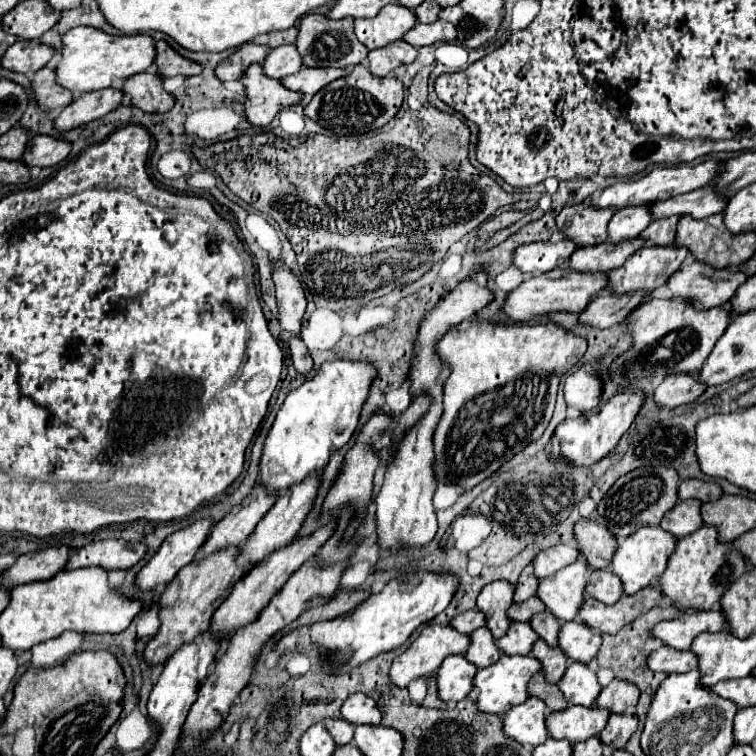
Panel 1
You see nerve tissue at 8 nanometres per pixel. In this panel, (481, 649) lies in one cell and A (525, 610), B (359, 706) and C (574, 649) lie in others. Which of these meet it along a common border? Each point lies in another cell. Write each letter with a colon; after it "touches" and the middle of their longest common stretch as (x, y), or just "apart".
A: apart
B: apart
C: apart

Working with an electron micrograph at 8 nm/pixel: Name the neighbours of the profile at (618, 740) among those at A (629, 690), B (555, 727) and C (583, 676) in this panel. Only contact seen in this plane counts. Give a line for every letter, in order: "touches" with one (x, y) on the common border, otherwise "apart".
A: touches (621, 713)
B: touches (605, 724)
C: apart

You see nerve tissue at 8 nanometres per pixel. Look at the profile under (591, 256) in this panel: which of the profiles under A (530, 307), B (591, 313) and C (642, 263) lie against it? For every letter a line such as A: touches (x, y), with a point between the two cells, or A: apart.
A: touches (586, 270)
B: apart
C: touches (628, 257)

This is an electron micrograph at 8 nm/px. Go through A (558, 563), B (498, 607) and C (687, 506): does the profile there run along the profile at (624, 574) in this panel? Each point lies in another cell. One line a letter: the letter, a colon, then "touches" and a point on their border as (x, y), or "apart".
A: apart
B: apart
C: touches (667, 531)

